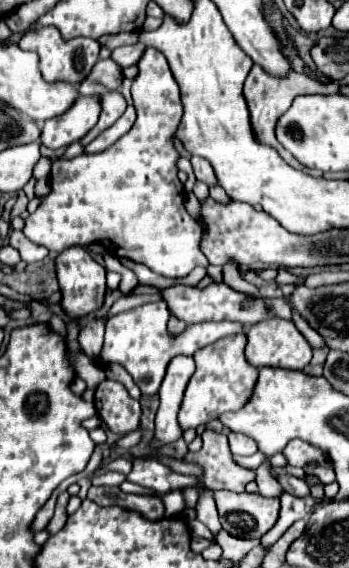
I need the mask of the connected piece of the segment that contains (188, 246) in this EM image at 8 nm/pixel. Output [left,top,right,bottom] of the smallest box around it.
[24,48,206,278]

